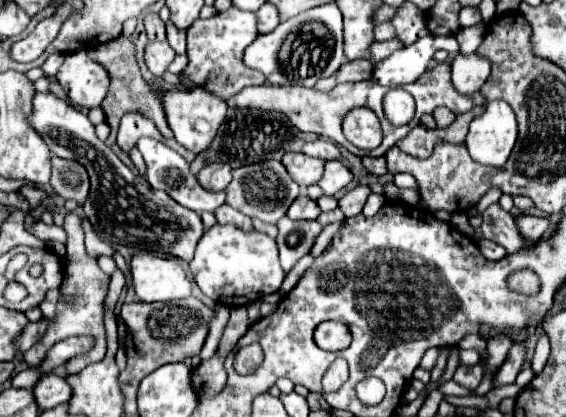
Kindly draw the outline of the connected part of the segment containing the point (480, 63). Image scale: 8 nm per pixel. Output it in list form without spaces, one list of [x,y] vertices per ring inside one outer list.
[[[458,54],[452,60],[452,84],[460,94],[474,94],[490,76],[490,62],[480,54]]]

